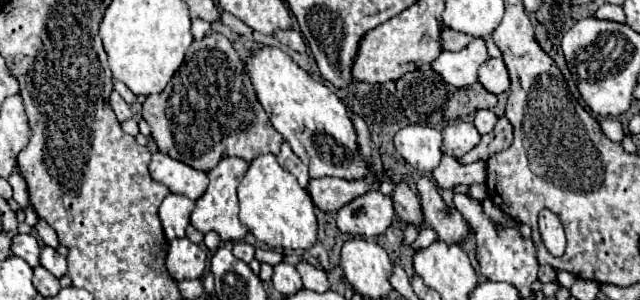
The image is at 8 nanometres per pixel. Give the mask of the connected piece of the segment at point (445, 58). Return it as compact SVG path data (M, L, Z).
M474 39L458 53L442 51L440 57L432 63L432 69L436 69L442 79L454 87L468 87L478 81L478 67L488 59L490 57L484 39Z

